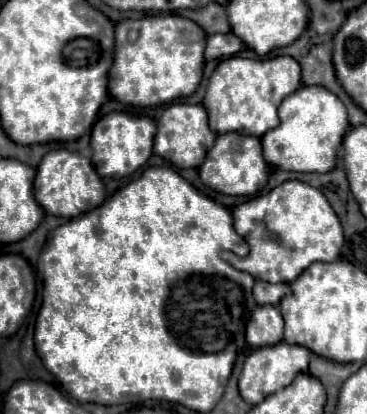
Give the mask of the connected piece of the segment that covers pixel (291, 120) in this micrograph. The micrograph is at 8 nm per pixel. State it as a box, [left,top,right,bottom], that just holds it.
[263,86,349,172]

